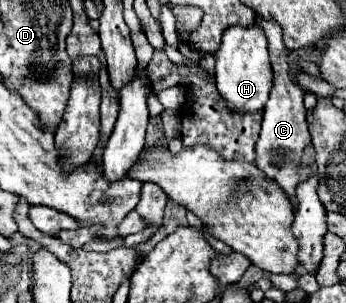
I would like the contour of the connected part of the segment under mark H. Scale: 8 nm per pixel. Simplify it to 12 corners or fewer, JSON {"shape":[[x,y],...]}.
{"shape":[[257,23],[227,27],[215,79],[233,111],[265,107],[273,83]]}

